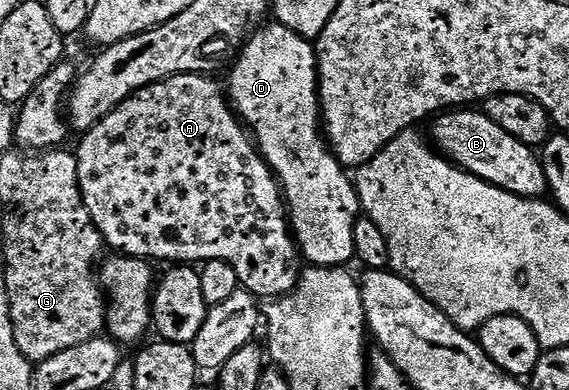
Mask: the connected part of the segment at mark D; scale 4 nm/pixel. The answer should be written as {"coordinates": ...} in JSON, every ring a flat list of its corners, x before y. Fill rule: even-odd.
{"coordinates":[[271,24,265,30,257,29,245,41,242,49,239,51,240,59,236,62,236,67,232,70,232,75,226,81,226,94,230,99,237,115,242,119,245,127,250,128,254,135,254,141,260,151,261,158,268,163,268,169,278,179,282,191,282,197,286,203,287,213,290,215,291,233,294,235,295,243,303,261,308,262,348,262,356,258,356,245,354,244,354,228,356,219,361,215,362,207,360,197,356,194,356,188,349,171,340,165,335,154,331,153,326,145,326,139,322,133,322,119,320,116,320,79,316,77,316,47,309,39,300,34,296,34,290,28,279,24]]}

